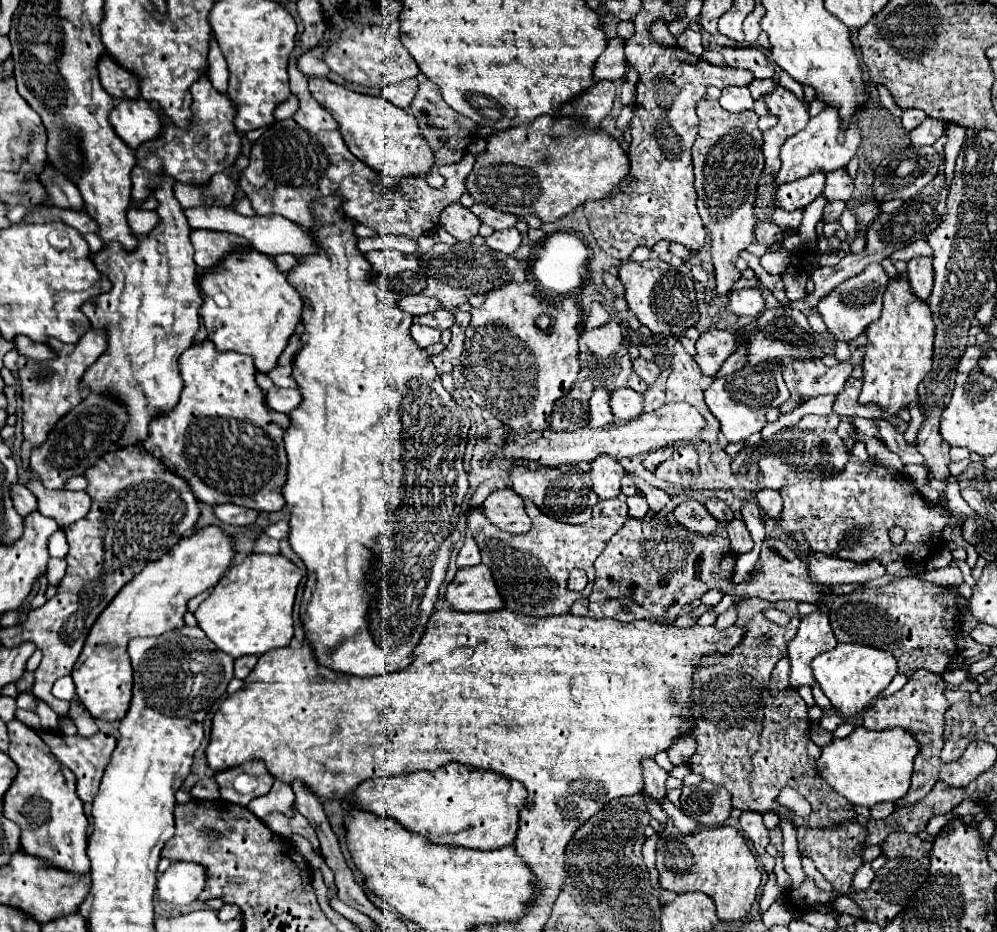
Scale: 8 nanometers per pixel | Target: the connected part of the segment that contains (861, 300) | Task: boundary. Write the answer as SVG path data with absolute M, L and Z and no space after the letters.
M870 264L864 272L860 272L854 278L844 280L836 290L832 290L826 298L822 298L818 304L818 312L822 314L828 332L832 332L838 340L844 340L844 342L850 342L858 334L862 334L866 330L866 326L870 322L878 320L878 316L880 316L886 284L888 284L888 276L882 270L882 266Z

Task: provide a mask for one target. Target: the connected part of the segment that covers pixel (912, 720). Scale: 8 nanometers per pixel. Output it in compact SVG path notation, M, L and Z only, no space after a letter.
M918 668L914 676L910 676L908 684L888 698L876 698L876 702L862 712L862 726L868 730L888 730L888 728L904 728L918 740L918 756L914 758L914 774L912 784L902 800L896 800L896 806L914 804L922 800L934 786L936 780L946 780L948 784L954 780L956 766L948 766L940 762L940 752L944 746L944 712L948 708L948 700L944 698L944 680L940 674L934 674L926 668Z

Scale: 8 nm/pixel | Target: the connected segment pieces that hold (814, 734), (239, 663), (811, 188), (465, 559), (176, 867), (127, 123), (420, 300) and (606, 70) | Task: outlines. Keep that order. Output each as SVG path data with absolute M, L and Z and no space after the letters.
M812 724L812 726L810 726L810 738L812 738L818 746L826 746L828 742L832 742L834 734L828 732L828 730L824 730L824 728L820 728L818 724Z
M240 656L240 658L236 658L234 660L234 676L244 680L252 672L252 668L256 666L256 660L258 660L258 656Z
M814 172L806 180L794 180L794 184L782 184L776 190L776 206L786 210L804 208L822 194L822 184L826 182L826 172Z
M468 536L464 540L464 546L458 552L458 568L462 568L462 566L474 566L478 562L480 562L480 552L478 552L476 540L472 536Z
M172 862L158 878L158 894L172 904L190 904L206 888L206 868L194 862Z
M118 100L110 112L110 124L116 134L136 150L142 142L152 140L160 134L160 116L152 110L148 100Z
M412 294L412 296L404 296L400 302L398 302L398 306L404 310L404 312L408 312L408 314L412 314L412 316L422 316L422 314L428 314L428 312L434 312L434 310L438 310L440 308L440 302L436 300L436 298L428 298L428 296L424 296L424 294Z
M610 38L608 48L602 52L594 66L594 80L602 82L618 82L626 74L626 56L624 56L624 40Z

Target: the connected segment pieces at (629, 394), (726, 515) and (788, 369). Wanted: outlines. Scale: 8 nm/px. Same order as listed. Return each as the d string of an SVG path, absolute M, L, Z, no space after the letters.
M618 388L610 392L610 408L616 420L634 420L642 414L642 394L632 388Z
M708 498L708 500L706 500L706 508L710 510L710 514L712 514L720 524L724 524L726 520L732 520L732 518L734 518L732 508L730 508L724 500L720 500L720 498Z
M790 360L784 364L784 380L790 390L788 402L780 406L780 412L792 412L798 406L798 400L820 396L820 394L838 394L844 388L854 364L850 360L838 366L823 366L821 360Z

